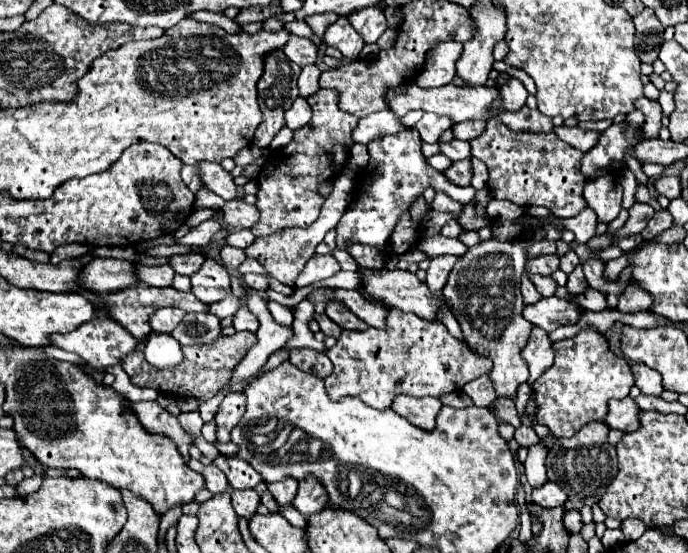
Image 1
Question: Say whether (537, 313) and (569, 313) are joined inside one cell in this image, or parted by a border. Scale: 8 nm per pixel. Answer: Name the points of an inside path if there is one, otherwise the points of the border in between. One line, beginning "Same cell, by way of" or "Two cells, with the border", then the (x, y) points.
Same cell, by way of (548, 313)

